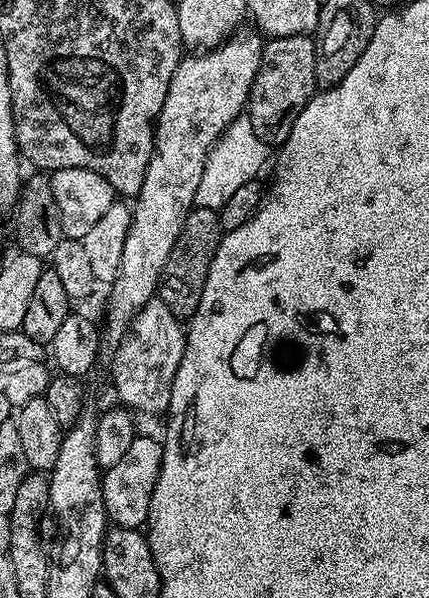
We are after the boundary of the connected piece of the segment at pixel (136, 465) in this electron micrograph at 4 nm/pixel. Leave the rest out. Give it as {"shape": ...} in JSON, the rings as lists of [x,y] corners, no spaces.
{"shape":[[[139,435],[126,453],[115,462],[115,467],[104,470],[101,478],[106,518],[113,525],[128,529],[141,529],[149,520],[151,495],[155,495],[155,483],[159,483],[159,471],[163,463],[164,444],[153,437]]]}

